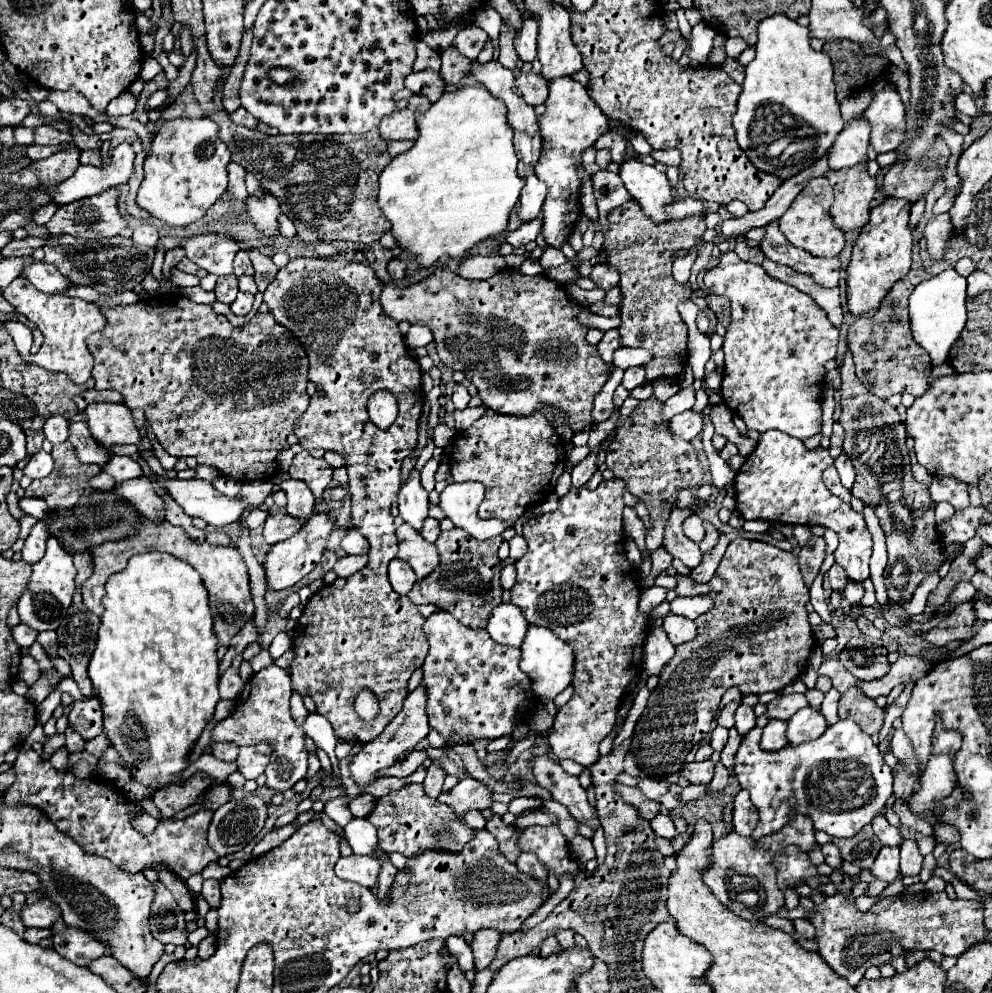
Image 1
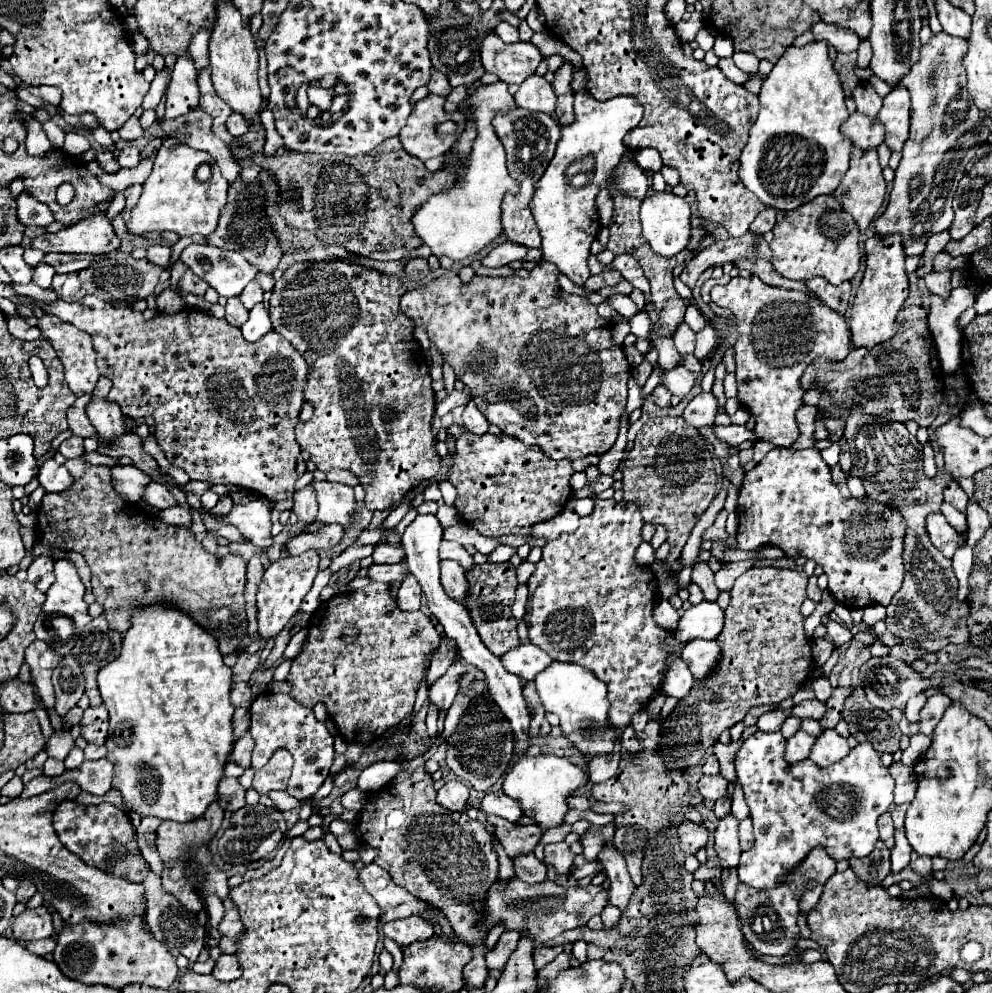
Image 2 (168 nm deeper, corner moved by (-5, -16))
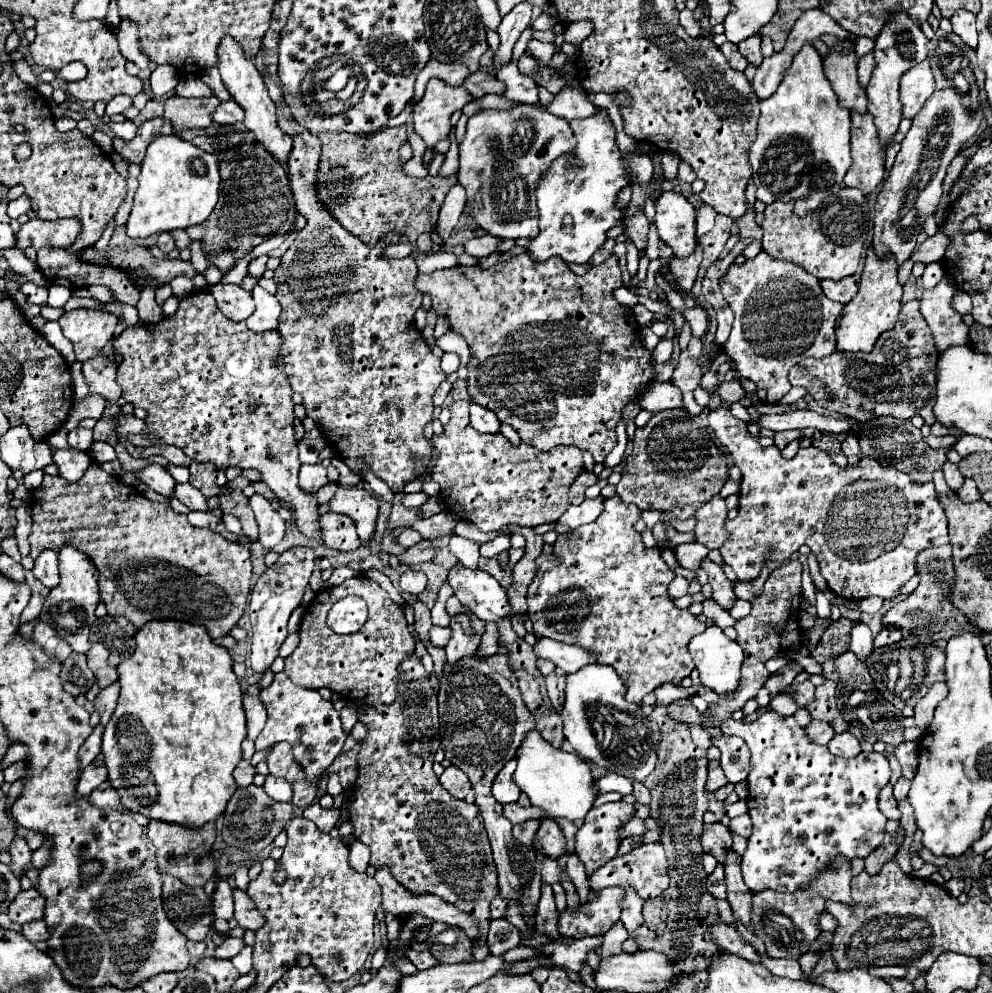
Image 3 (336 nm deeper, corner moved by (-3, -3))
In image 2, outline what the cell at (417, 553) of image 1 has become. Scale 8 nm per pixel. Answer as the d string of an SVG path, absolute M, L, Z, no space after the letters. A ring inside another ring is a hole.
M441 560L441 586L449 598L461 602L467 596L465 570L453 560Z

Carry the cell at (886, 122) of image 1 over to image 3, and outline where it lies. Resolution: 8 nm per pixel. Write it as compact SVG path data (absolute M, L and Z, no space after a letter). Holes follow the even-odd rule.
M929 59L919 63L919 67L909 69L901 79L901 103L903 103L903 117L913 119L923 103L933 95L935 79L929 65Z

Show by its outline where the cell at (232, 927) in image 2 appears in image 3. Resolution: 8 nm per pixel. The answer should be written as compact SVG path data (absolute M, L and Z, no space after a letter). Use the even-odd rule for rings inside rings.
M233 889L233 897L235 897L235 919L237 919L237 923L245 929L257 931L265 923L265 919L259 913L259 909L255 907L255 903L241 889Z

